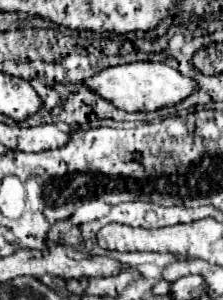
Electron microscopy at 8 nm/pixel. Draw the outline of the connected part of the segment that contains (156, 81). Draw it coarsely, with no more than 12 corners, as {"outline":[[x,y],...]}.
{"outline":[[160,62],[106,68],[88,88],[126,112],[176,106],[198,82]]}

